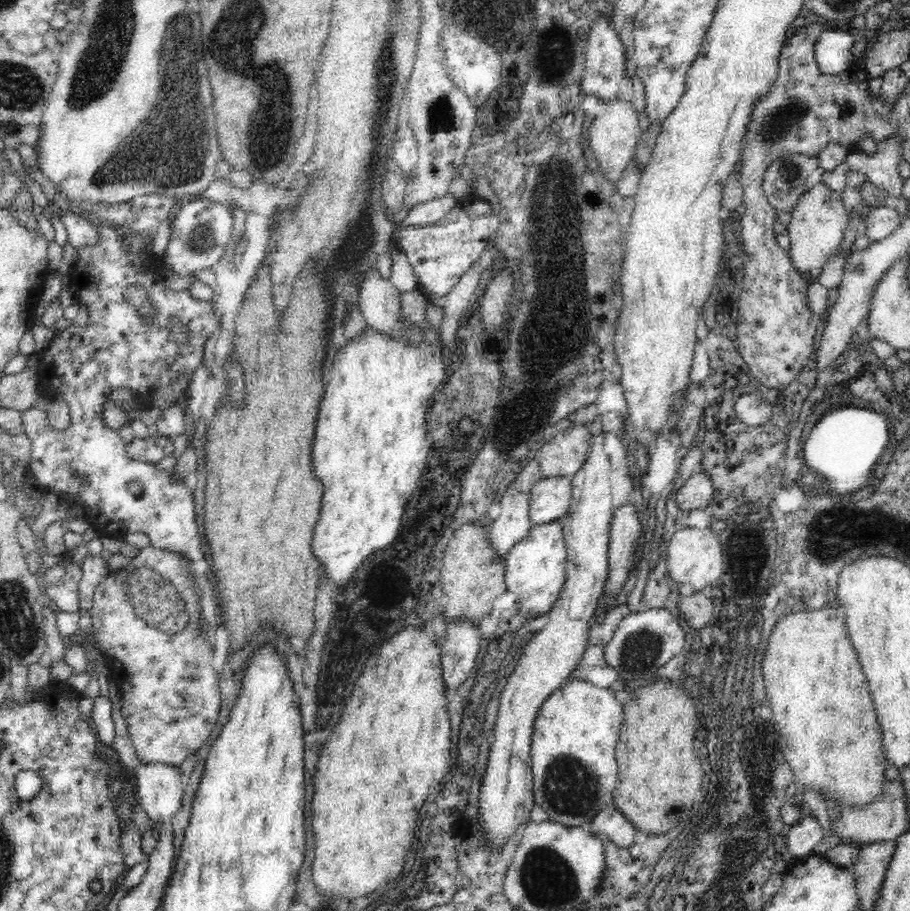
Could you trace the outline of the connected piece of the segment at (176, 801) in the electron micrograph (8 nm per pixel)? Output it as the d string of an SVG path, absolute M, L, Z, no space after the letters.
M139 764L135 770L139 803L160 828L170 826L171 818L183 800L184 778L180 767Z

